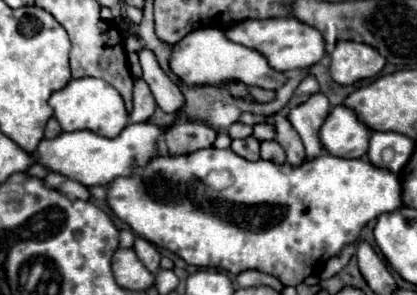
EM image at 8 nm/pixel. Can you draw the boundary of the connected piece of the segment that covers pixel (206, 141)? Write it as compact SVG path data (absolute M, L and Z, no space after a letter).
M182 122L182 124L174 124L172 128L168 128L164 136L166 136L168 152L172 156L186 156L196 150L214 146L216 130L210 128L208 124Z

